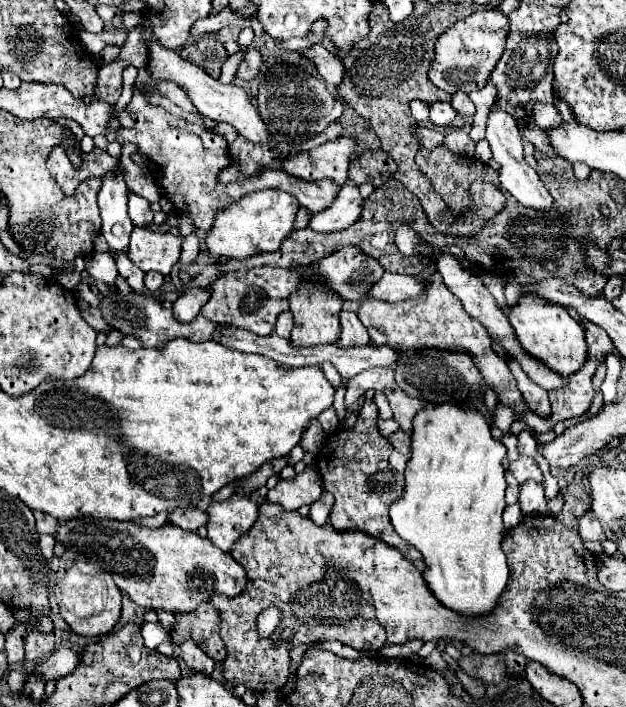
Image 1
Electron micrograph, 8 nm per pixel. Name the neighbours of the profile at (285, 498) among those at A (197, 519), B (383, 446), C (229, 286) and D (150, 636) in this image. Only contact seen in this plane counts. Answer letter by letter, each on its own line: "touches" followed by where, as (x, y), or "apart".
A: apart
B: touches (320, 477)
C: apart
D: apart

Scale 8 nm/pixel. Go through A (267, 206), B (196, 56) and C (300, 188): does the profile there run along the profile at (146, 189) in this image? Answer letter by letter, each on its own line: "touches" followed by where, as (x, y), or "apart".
A: apart
B: apart
C: touches (133, 145)

